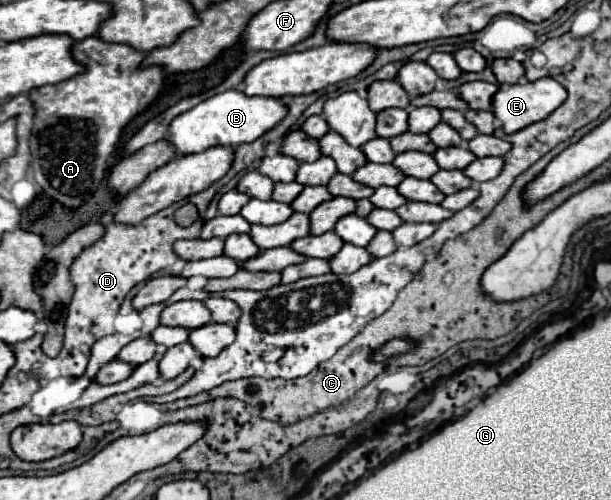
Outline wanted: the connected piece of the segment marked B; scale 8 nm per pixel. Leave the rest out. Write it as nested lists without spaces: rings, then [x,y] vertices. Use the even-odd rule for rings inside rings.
[[[242,91],[218,93],[196,107],[176,115],[168,127],[168,143],[176,149],[176,155],[200,153],[216,145],[236,147],[242,143],[252,143],[270,131],[286,115],[286,105],[282,99],[274,97],[246,97]]]

